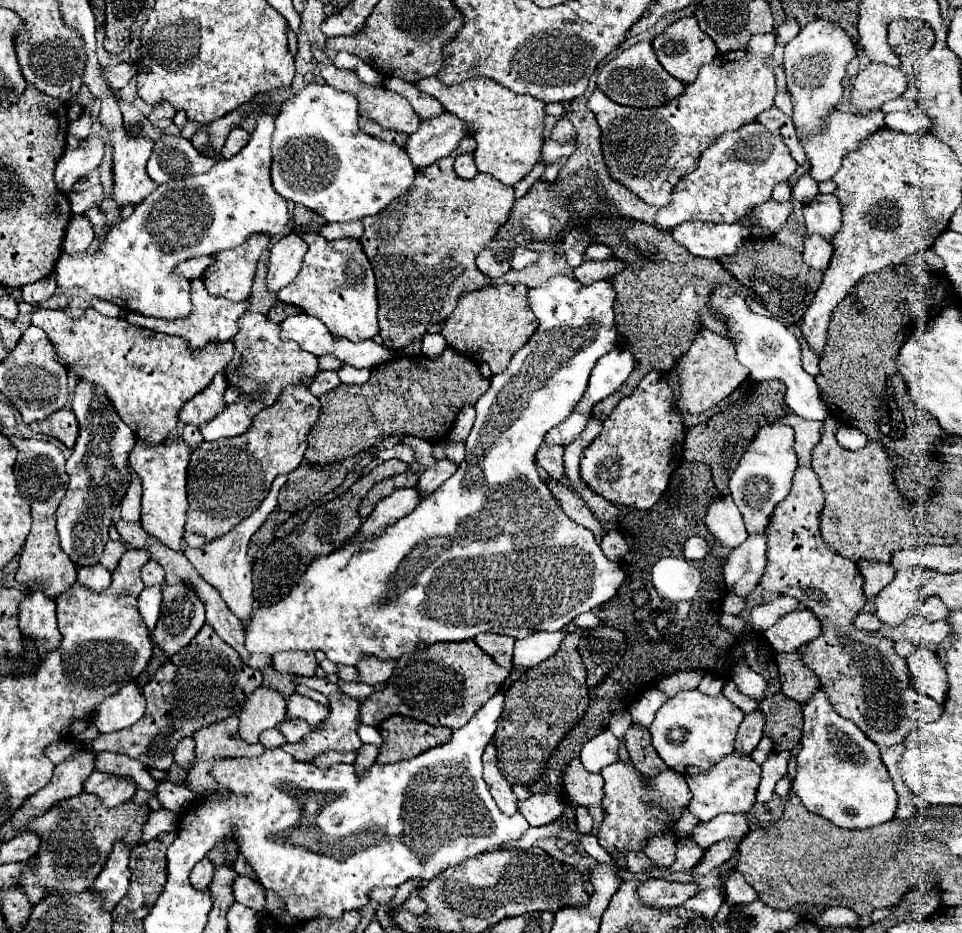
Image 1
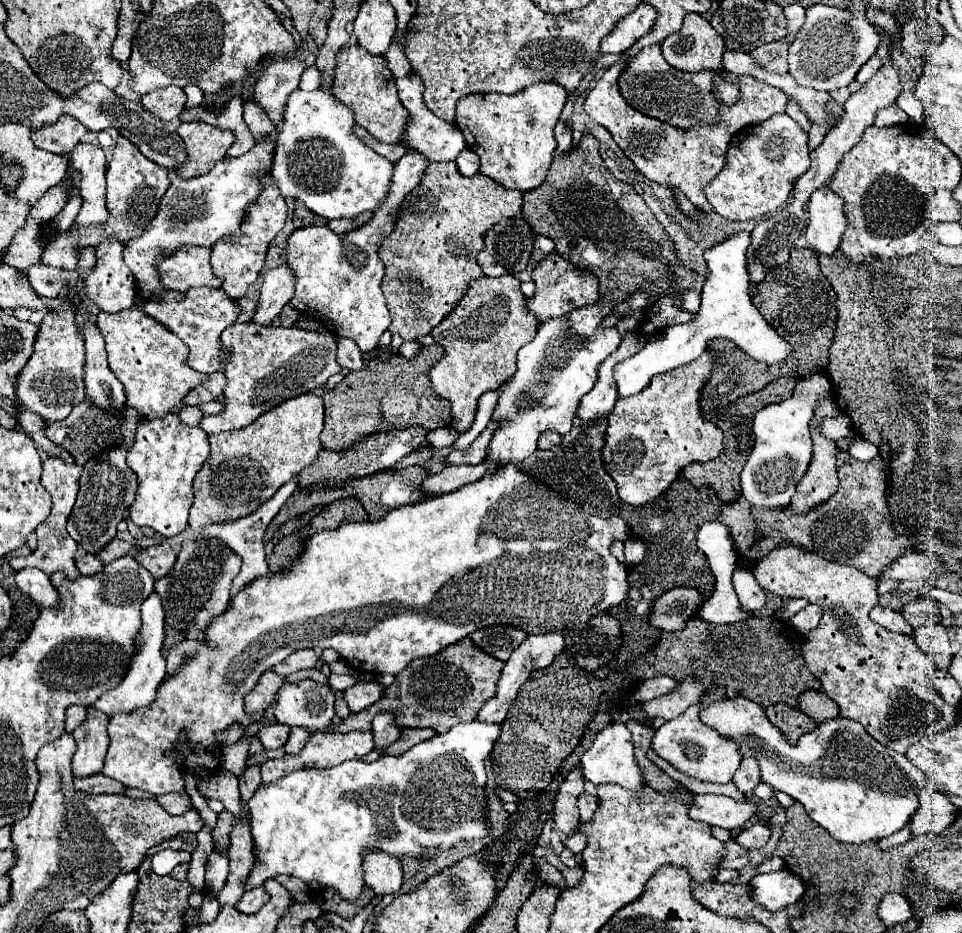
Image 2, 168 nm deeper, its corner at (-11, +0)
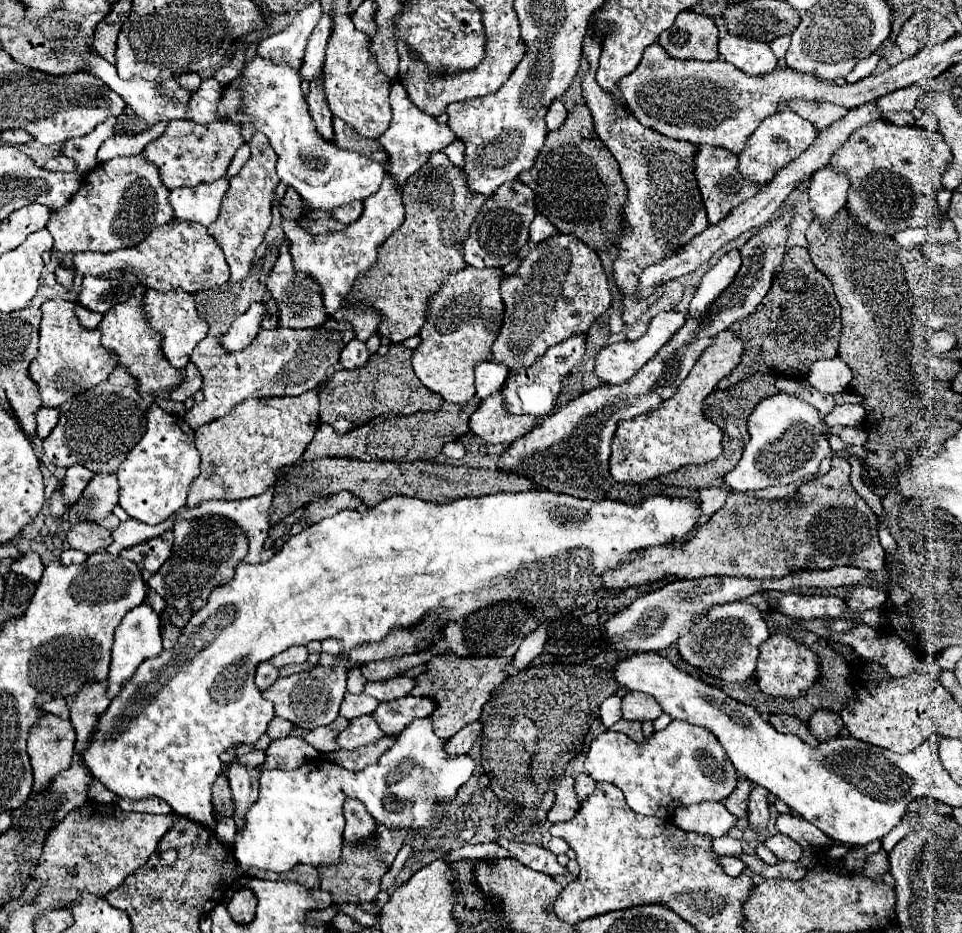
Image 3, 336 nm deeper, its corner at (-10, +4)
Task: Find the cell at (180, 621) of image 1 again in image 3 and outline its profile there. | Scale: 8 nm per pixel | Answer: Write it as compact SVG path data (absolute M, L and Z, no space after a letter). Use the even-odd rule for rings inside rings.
M206 517L194 521L178 521L174 525L174 547L168 561L154 573L146 583L152 587L166 605L174 607L178 613L182 611L198 611L206 605L210 591L228 583L234 577L236 565L246 557L248 541L246 535L232 521L224 517Z

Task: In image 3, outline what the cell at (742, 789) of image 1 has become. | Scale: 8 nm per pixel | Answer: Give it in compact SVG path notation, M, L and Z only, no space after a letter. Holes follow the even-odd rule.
M696 803L690 807L678 807L672 819L684 831L712 837L726 835L738 821L736 815L730 815L730 811L726 811L724 803Z

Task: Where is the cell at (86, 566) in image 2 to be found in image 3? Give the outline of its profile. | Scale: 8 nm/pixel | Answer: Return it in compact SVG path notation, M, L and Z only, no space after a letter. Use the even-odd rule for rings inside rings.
M68 549L68 551L64 551L64 553L60 555L60 563L62 563L62 565L78 565L78 563L84 563L86 557L88 557L88 555L82 553L82 551Z

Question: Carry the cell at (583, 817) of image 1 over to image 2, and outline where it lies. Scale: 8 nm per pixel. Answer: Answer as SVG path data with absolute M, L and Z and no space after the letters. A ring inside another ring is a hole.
M583 791L579 795L579 801L577 801L577 807L579 807L579 815L581 815L581 821L587 823L587 819L591 819L591 815L595 813L595 807L597 807L597 797Z

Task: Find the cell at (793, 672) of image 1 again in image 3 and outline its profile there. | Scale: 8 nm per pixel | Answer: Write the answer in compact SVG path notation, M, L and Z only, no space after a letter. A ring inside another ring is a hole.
M814 711L808 719L808 727L820 741L824 741L842 731L842 717L836 711Z

